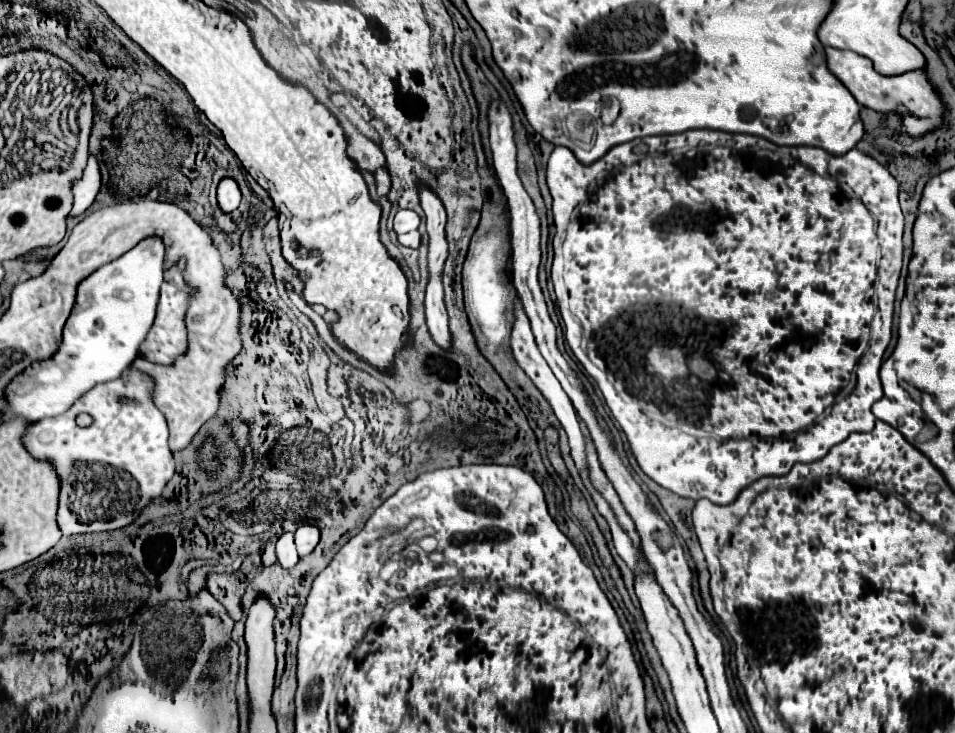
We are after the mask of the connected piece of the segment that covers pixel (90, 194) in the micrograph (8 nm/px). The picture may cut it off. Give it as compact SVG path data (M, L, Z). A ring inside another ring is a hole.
M92 154L88 160L88 166L84 168L82 178L72 182L72 196L74 196L74 208L70 216L82 216L96 200L98 192L102 188L102 174L100 174L100 162Z

